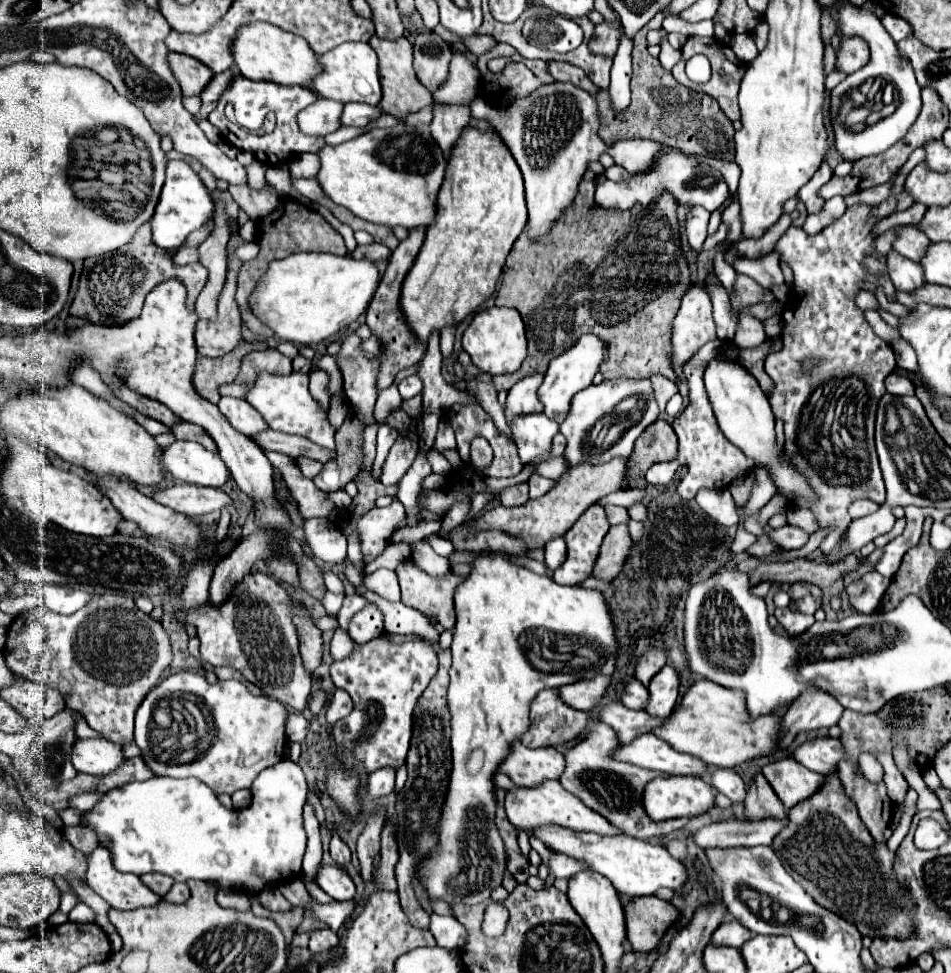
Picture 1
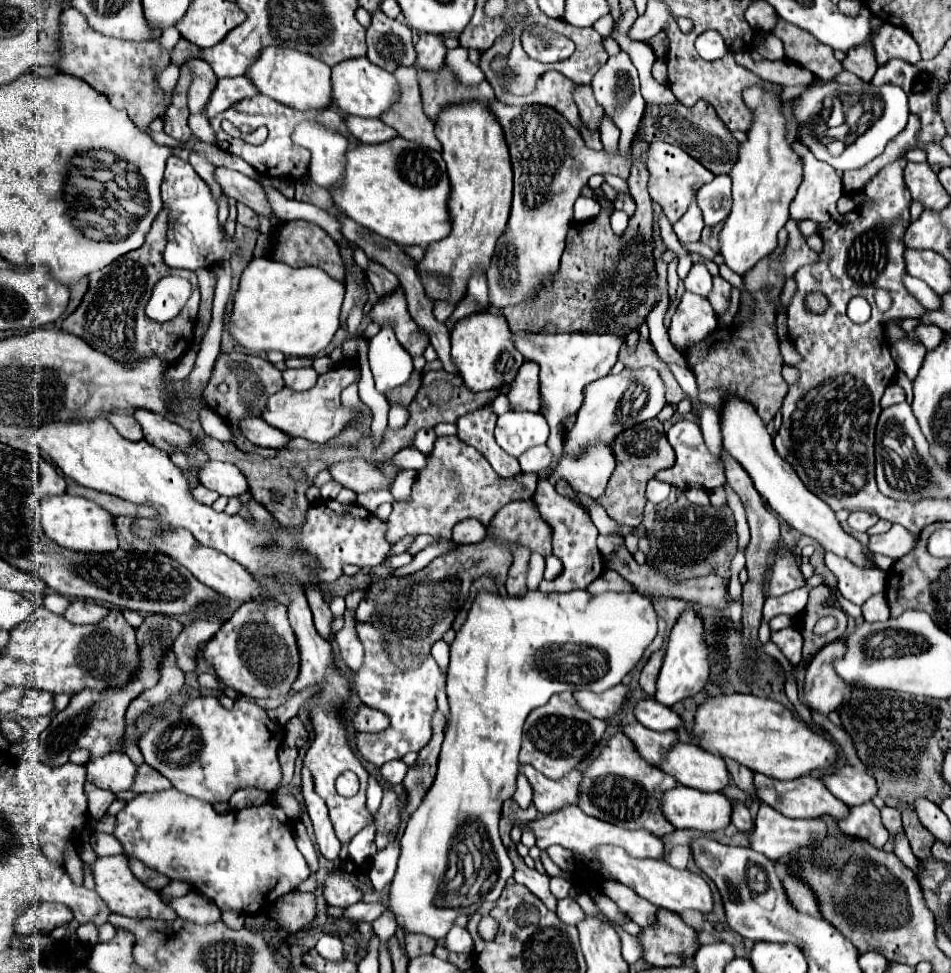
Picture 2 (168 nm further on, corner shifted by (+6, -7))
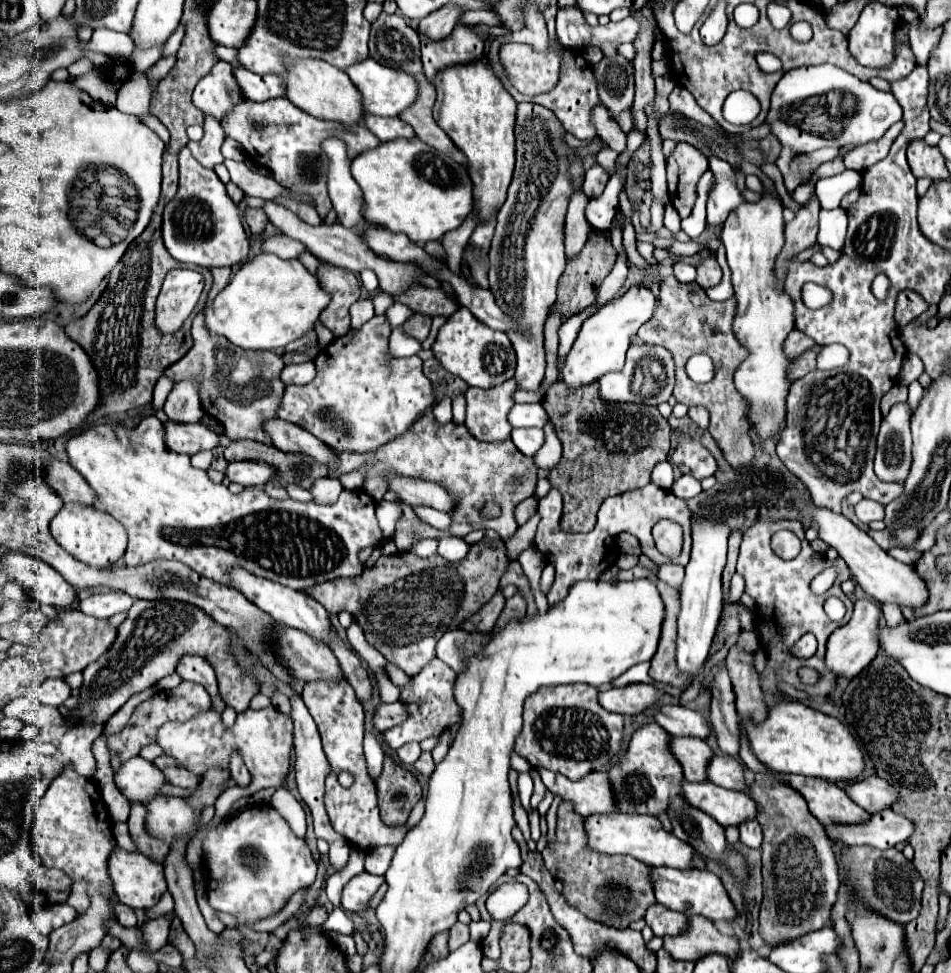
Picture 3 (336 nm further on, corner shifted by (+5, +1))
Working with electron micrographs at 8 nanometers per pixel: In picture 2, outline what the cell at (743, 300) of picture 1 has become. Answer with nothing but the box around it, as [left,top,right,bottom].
[708,275,732,315]

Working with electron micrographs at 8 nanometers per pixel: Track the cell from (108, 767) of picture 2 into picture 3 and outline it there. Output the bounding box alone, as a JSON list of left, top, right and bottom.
[113,755,165,803]

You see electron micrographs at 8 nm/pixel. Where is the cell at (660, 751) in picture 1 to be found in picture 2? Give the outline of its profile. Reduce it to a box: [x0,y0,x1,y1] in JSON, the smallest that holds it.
[660,743,730,791]

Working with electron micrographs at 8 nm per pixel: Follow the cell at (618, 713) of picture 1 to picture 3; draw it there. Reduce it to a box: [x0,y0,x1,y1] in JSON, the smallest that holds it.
[669,735,713,781]

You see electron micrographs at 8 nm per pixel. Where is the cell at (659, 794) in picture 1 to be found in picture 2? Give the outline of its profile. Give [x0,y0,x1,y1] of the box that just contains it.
[662,785,732,833]

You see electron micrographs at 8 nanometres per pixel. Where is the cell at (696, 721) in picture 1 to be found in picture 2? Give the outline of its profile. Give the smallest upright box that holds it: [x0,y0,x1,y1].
[692,693,838,779]

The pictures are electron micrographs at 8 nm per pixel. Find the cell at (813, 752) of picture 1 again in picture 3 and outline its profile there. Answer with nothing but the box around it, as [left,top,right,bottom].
[845,775,897,813]

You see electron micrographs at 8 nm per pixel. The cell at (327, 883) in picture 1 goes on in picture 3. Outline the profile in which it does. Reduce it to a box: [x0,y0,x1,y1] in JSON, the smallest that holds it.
[341,871,385,913]

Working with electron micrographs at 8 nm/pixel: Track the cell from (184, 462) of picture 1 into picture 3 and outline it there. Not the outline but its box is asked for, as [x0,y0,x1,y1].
[225,461,273,487]

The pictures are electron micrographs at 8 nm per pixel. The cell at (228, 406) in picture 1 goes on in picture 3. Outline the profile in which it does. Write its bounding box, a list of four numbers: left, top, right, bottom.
[263,417,337,469]

